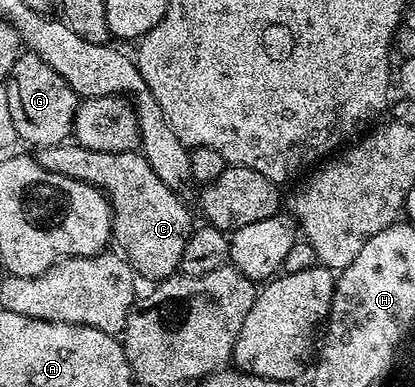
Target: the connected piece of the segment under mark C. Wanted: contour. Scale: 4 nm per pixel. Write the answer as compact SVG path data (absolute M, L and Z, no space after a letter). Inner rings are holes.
M65 143L37 148L34 156L46 171L73 177L75 181L84 181L103 191L112 204L112 237L121 245L123 256L141 278L163 279L179 270L182 251L186 251L194 222L187 207L180 202L183 200L154 175L143 153L90 151L90 147Z

